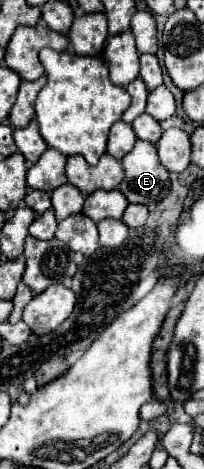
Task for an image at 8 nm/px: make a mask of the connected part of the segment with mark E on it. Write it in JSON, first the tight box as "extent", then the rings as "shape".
{"extent":[118,139,168,207],"shape":[[[138,139],[134,149],[124,155],[122,167],[126,175],[118,185],[118,191],[128,199],[128,203],[142,203],[150,207],[168,195],[168,171],[162,167],[152,143]]]}

